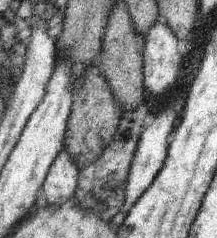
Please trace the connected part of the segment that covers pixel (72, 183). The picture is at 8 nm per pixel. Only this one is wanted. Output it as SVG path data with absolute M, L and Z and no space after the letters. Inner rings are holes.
M63 149L49 169L48 175L42 184L45 199L49 204L61 204L77 194L80 169L70 154Z

